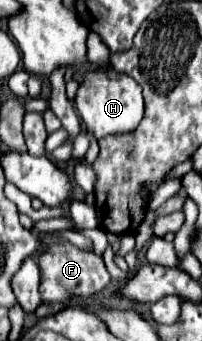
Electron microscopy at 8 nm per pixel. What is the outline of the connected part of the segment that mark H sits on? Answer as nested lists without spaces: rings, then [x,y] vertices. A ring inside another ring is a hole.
[[[110,67],[88,71],[76,95],[76,109],[86,125],[86,131],[90,131],[96,139],[102,139],[108,135],[130,133],[136,129],[136,125],[144,117],[142,87],[130,75],[116,73]]]

